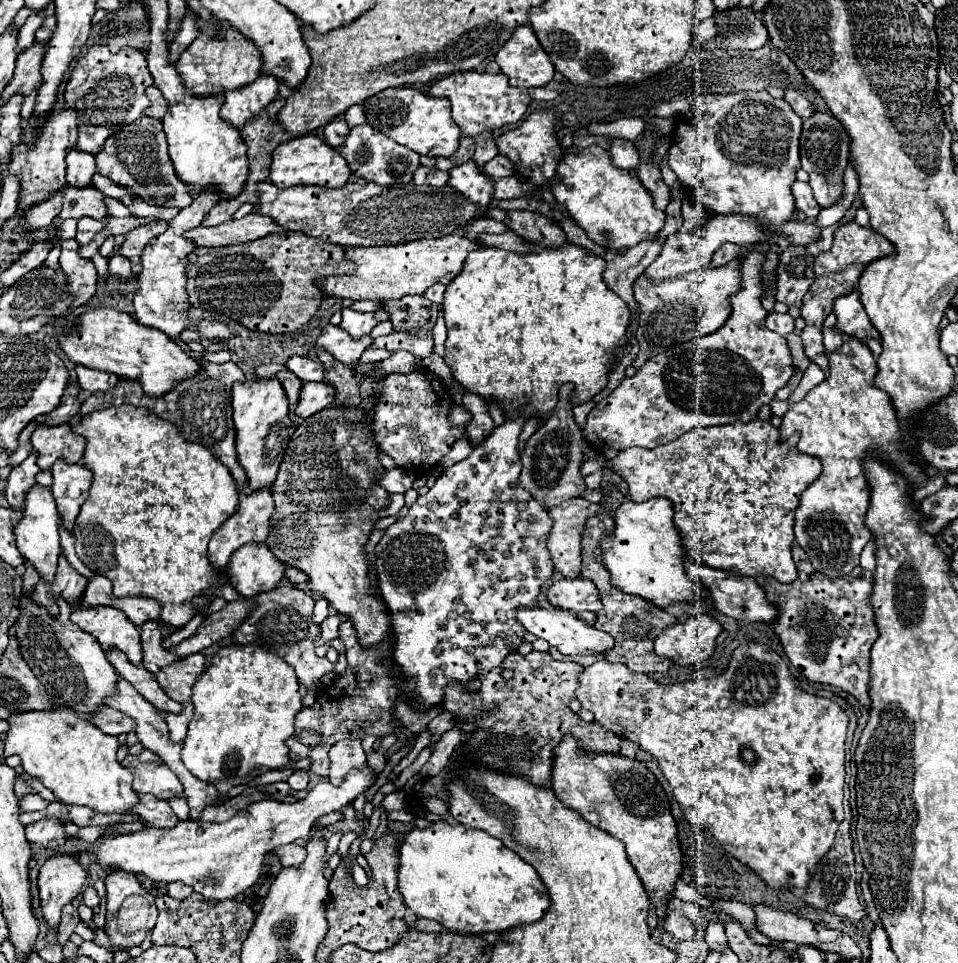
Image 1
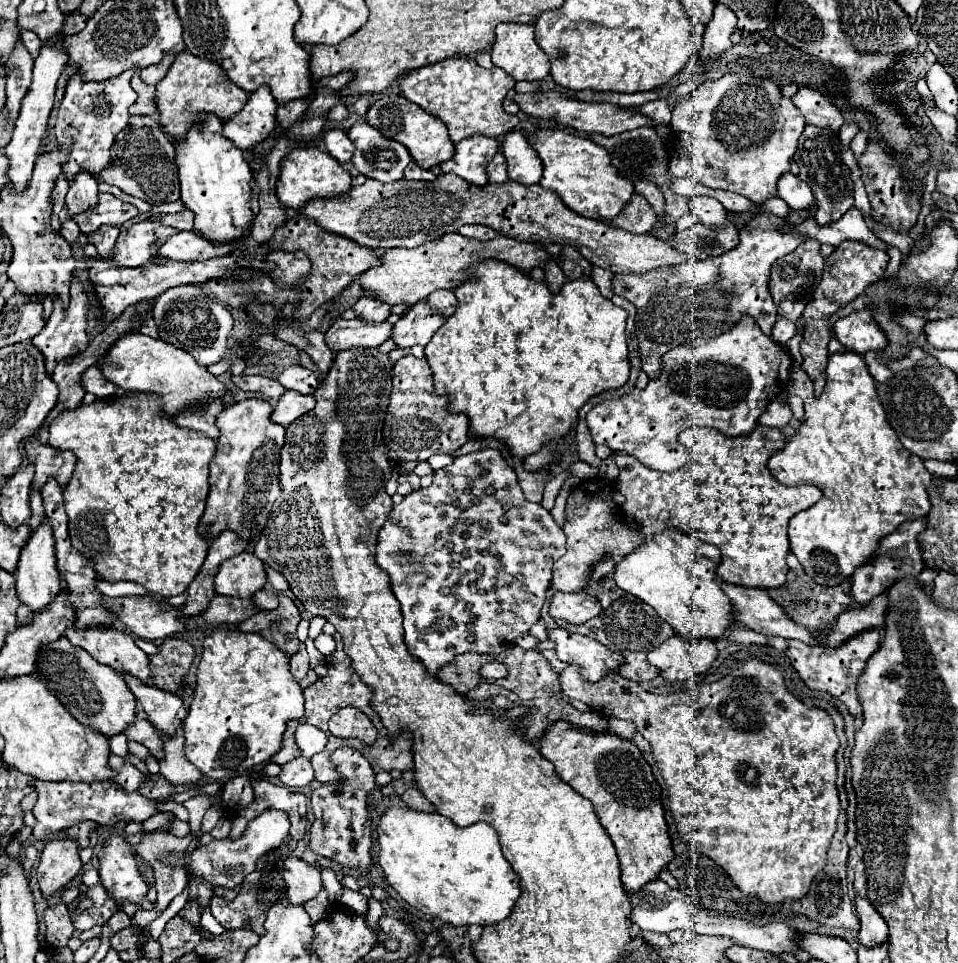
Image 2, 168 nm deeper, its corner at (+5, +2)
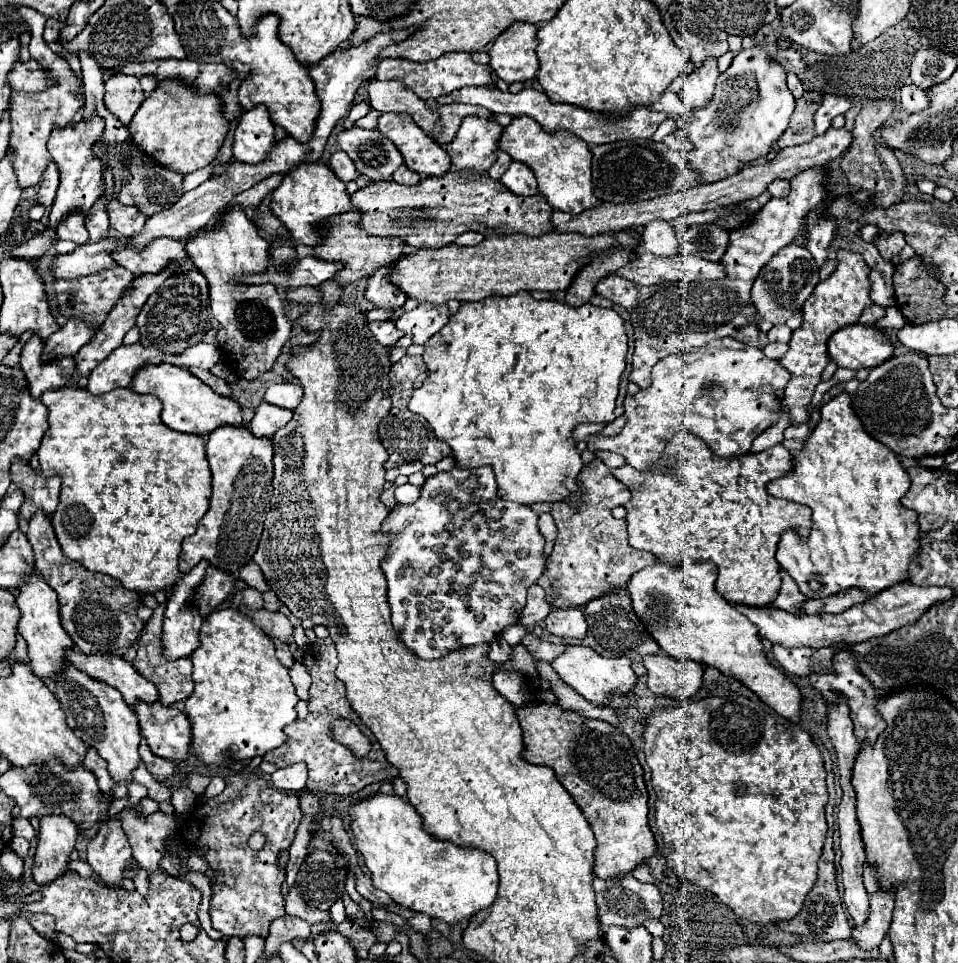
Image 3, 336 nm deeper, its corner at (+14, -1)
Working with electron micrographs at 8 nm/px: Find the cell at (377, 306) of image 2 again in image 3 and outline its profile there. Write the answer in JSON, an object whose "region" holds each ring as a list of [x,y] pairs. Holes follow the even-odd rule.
{"region":[[[387,266],[379,268],[373,276],[369,276],[365,298],[373,302],[375,308],[383,310],[397,310],[407,300],[407,296],[387,280]]]}

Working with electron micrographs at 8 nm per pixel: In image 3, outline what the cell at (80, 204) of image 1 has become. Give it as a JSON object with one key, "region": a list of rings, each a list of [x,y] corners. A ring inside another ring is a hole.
{"region":[[[111,200],[105,206],[111,226],[121,234],[121,236],[133,236],[137,232],[141,232],[143,224],[145,224],[145,216],[135,208],[135,206],[125,206],[119,200]]]}

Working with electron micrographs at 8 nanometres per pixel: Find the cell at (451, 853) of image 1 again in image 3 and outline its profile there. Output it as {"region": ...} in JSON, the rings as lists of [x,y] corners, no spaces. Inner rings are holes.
{"region":[[[375,794],[355,804],[349,814],[355,844],[371,872],[371,880],[375,888],[387,892],[393,902],[447,924],[469,920],[495,902],[499,888],[495,858],[481,848],[457,846],[449,840],[433,838],[407,800]]]}

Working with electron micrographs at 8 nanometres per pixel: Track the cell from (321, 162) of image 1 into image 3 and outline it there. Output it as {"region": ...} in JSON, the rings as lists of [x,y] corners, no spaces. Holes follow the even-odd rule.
{"region":[[[297,164],[293,172],[287,172],[281,180],[281,186],[271,194],[271,212],[283,222],[283,226],[291,232],[291,236],[305,246],[319,244],[319,234],[315,224],[333,214],[341,214],[351,210],[351,200],[345,190],[345,182],[341,182],[327,164]]]}

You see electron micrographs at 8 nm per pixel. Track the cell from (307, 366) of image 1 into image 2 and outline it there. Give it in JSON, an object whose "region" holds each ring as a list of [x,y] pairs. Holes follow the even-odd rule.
{"region":[[[300,365],[296,367],[288,367],[280,377],[278,383],[288,389],[288,391],[298,391],[302,395],[312,393],[318,387],[318,379],[314,377],[314,373],[310,369],[304,369]]]}

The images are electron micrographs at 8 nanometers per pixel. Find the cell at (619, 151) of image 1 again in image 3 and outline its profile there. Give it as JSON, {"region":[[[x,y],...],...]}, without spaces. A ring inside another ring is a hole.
{"region":[[[651,220],[643,228],[643,242],[641,248],[645,252],[657,254],[657,256],[675,256],[677,250],[677,236],[673,232],[671,222],[665,220]]]}

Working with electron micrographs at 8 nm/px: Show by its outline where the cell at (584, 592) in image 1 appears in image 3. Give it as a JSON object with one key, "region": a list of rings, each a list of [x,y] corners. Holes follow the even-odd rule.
{"region":[[[557,608],[545,618],[545,626],[555,636],[583,638],[587,632],[587,622],[583,608]]]}

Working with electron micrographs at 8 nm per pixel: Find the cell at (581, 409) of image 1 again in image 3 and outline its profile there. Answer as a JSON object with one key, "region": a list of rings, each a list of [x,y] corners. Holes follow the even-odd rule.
{"region":[[[677,434],[669,444],[667,452],[673,452],[679,458],[679,468],[673,474],[653,474],[639,472],[629,464],[613,468],[617,480],[621,480],[629,492],[631,500],[625,506],[627,510],[627,530],[629,544],[639,550],[647,550],[657,558],[665,558],[671,564],[689,564],[695,560],[711,560],[719,568],[717,592],[729,602],[739,602],[747,606],[769,606],[779,590],[779,564],[775,560],[775,550],[779,536],[785,528],[799,528],[809,532],[811,528],[811,508],[795,504],[791,500],[773,498],[767,494],[765,484],[777,476],[785,476],[791,470],[793,456],[781,444],[767,448],[759,454],[741,454],[731,458],[715,456],[709,446],[693,434]]]}

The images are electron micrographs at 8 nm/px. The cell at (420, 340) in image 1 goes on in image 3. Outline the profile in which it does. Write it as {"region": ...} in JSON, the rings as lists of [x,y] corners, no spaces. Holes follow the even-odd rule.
{"region":[[[419,304],[411,312],[405,312],[395,320],[397,330],[411,336],[413,344],[425,344],[449,322],[449,310],[445,304]]]}

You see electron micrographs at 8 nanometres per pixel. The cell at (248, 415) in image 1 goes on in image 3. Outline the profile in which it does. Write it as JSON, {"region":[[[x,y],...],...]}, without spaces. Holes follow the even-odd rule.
{"region":[[[215,428],[207,436],[207,462],[213,472],[213,494],[209,510],[201,518],[197,532],[183,540],[183,554],[179,558],[181,572],[189,572],[201,560],[209,560],[213,566],[239,572],[241,566],[253,560],[257,550],[265,512],[271,500],[271,478],[273,478],[273,446],[271,438],[257,438],[249,428]]]}

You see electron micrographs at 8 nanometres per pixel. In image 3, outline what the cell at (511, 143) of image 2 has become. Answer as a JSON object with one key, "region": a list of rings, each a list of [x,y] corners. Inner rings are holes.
{"region":[[[511,162],[511,166],[507,168],[507,172],[503,174],[501,182],[515,194],[519,196],[531,196],[531,194],[539,194],[537,190],[537,182],[533,176],[533,170],[521,162]]]}

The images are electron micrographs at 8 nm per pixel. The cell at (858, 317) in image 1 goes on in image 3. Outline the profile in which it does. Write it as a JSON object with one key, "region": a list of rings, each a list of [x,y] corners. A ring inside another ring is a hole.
{"region":[[[851,324],[837,330],[829,342],[829,356],[837,366],[845,368],[873,368],[893,356],[893,346],[877,328]]]}

